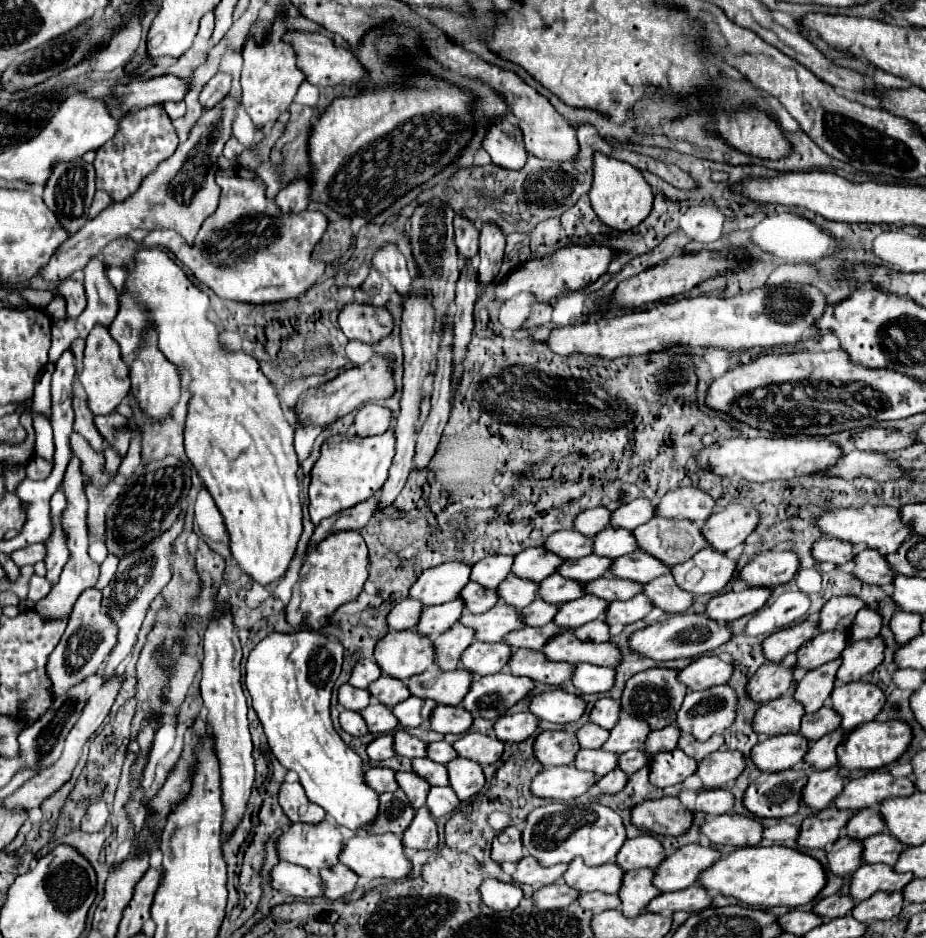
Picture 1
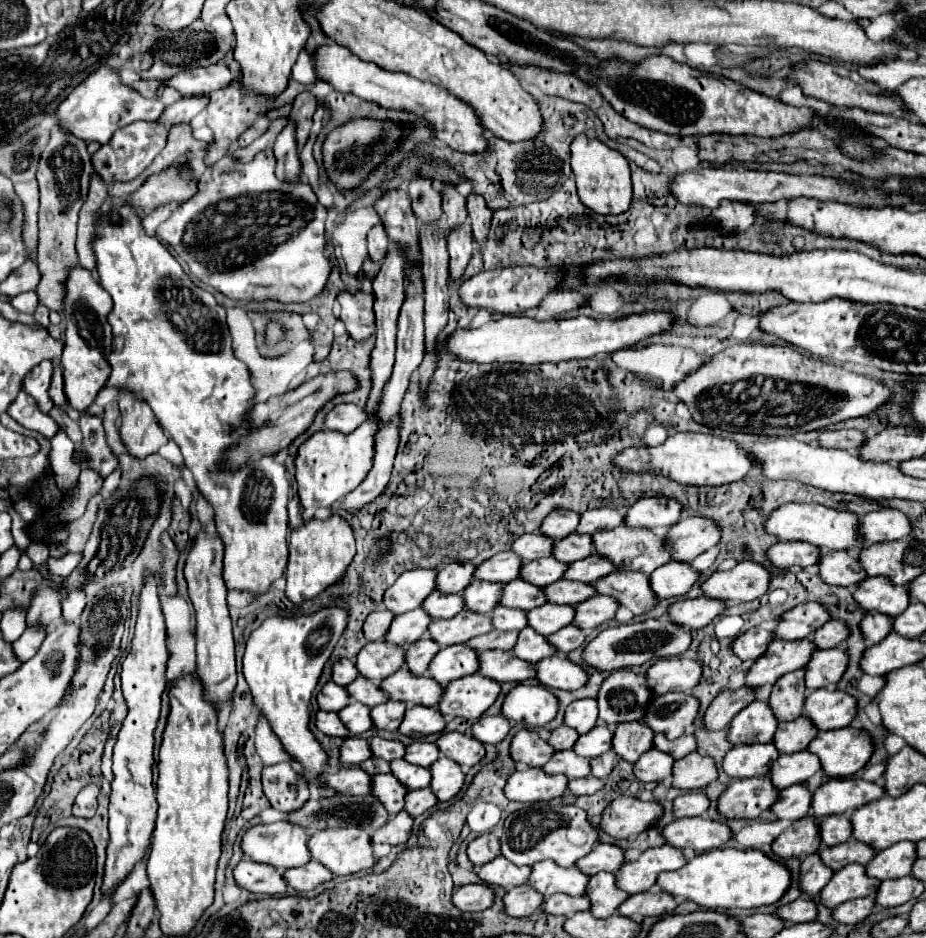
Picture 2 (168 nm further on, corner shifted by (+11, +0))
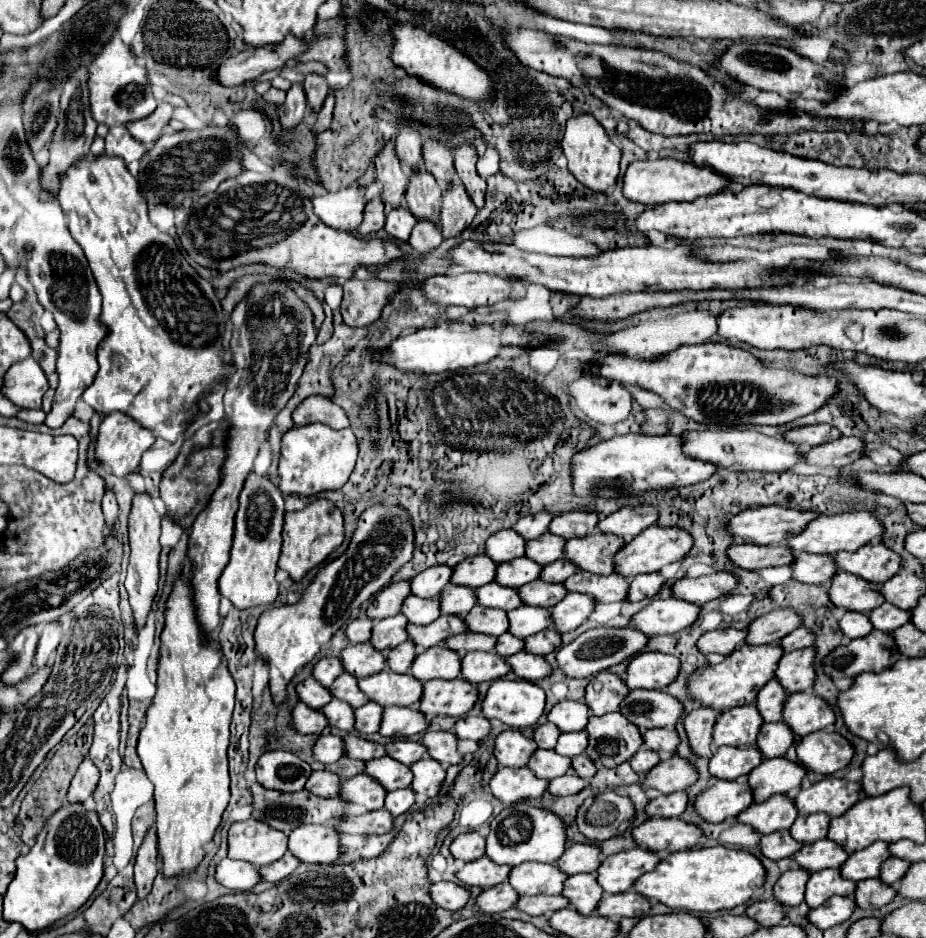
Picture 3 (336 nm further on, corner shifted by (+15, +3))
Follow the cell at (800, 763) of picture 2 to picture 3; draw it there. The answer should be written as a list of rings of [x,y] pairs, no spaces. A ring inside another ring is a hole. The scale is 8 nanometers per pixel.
[[[786,756],[780,758],[770,758],[770,760],[762,760],[760,766],[756,766],[750,772],[750,788],[754,792],[754,802],[764,802],[766,798],[770,798],[772,794],[788,794],[792,788],[798,788],[802,778],[806,774],[806,768],[800,762],[792,762]]]

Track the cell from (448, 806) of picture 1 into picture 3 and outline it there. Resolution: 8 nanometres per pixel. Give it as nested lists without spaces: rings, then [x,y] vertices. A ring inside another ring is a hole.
[[[404,788],[404,790],[396,790],[396,792],[388,792],[384,808],[390,810],[392,816],[400,816],[400,814],[408,812],[414,802],[416,802],[414,790],[412,788]]]

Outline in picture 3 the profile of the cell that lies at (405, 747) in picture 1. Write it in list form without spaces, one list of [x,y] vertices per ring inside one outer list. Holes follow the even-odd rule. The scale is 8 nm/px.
[[[358,734],[344,736],[344,744],[348,744],[348,758],[356,758],[356,760],[368,762],[368,760],[386,756],[386,748],[382,744],[366,740],[364,736],[358,736]]]

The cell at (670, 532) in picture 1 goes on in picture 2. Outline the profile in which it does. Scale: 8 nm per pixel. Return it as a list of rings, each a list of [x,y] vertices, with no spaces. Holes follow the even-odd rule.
[[[620,525],[610,531],[598,531],[596,535],[592,535],[592,543],[596,547],[596,555],[608,557],[620,571],[642,571],[644,575],[650,575],[654,569],[670,561],[668,551],[664,547],[664,537],[650,529],[632,529]]]

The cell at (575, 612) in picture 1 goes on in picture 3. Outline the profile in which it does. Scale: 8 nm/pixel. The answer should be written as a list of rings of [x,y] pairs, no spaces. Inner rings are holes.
[[[520,606],[514,612],[508,612],[508,620],[510,620],[508,630],[520,638],[532,636],[552,626],[550,610],[540,606]]]

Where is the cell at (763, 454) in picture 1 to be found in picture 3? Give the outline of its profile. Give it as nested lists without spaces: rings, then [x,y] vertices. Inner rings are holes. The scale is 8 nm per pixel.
[[[626,434],[626,436],[614,436],[606,442],[598,442],[596,446],[586,448],[572,458],[572,476],[576,494],[584,498],[636,496],[646,490],[680,488],[708,480],[716,472],[716,466],[712,462],[704,462],[684,454],[682,446],[684,440],[676,434],[664,434],[664,436]]]

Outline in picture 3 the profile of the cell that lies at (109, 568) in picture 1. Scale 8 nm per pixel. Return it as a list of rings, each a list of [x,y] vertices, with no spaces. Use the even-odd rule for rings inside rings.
[[[48,622],[42,630],[36,649],[36,665],[39,668],[45,666],[53,656],[62,636],[62,624],[60,622]]]

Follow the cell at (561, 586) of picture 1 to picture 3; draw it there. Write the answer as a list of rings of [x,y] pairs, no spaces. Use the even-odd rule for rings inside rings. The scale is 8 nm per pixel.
[[[498,582],[486,584],[480,590],[476,588],[476,596],[478,596],[478,604],[488,606],[488,608],[500,608],[500,610],[506,610],[506,612],[524,604],[516,588],[506,588]]]

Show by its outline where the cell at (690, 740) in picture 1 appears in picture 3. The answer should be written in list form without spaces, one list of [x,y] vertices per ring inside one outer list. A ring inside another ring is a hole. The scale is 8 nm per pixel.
[[[652,728],[644,732],[644,746],[654,752],[676,752],[680,736],[674,728]]]

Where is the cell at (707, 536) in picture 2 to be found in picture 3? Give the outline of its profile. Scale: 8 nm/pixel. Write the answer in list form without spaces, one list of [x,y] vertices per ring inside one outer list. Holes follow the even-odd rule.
[[[678,526],[646,528],[644,532],[640,532],[640,536],[636,536],[632,542],[628,542],[616,554],[616,572],[626,578],[634,578],[634,576],[646,574],[646,572],[658,572],[662,566],[676,562],[676,560],[682,560],[690,552],[692,544],[694,544],[694,540],[684,528],[678,528]]]

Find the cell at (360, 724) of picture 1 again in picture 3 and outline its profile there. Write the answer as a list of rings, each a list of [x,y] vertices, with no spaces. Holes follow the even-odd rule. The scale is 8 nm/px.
[[[298,702],[298,706],[292,712],[294,728],[304,734],[322,734],[322,730],[328,726],[328,718],[320,710],[312,710],[304,702]]]

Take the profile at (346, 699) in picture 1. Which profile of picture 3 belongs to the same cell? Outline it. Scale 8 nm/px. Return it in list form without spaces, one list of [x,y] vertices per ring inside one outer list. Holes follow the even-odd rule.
[[[308,678],[306,682],[298,684],[298,696],[304,704],[308,704],[310,708],[322,708],[324,704],[328,704],[328,700],[332,700],[332,694],[328,692],[326,686],[322,686],[318,680]]]

